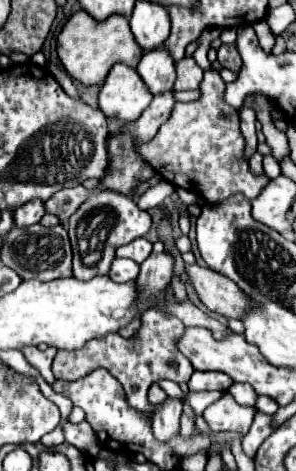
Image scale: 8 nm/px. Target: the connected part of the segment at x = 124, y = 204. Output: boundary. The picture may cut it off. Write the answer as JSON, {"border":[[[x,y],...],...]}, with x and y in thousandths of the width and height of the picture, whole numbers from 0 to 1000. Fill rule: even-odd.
{"border":[[[324,406],[311,418],[277,431],[277,439],[230,469],[230,499],[250,533],[250,588],[311,592],[324,584],[365,584],[385,533],[405,520],[486,503],[514,482],[514,465],[480,448],[439,418],[385,406]]]}

